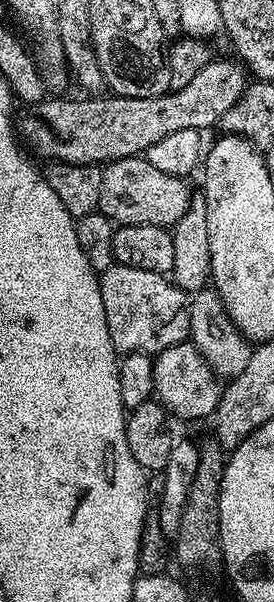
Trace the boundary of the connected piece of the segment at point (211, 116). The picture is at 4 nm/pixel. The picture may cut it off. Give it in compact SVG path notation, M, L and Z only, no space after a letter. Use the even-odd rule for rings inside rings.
M213 59L197 75L193 75L192 81L180 89L171 89L156 97L121 97L118 95L95 95L92 101L51 101L44 99L39 102L39 125L31 129L31 145L40 158L51 157L56 162L64 165L98 165L102 166L108 161L116 161L122 157L134 157L146 154L153 143L165 139L165 135L173 135L173 131L185 131L186 129L198 129L206 131L207 128L218 126L219 119L237 99L246 91L249 84L249 73L238 60L219 61Z

